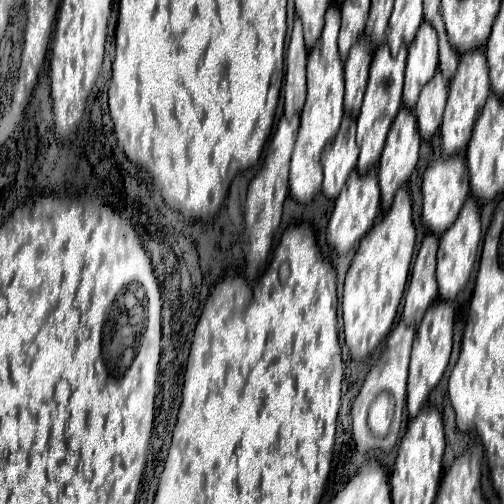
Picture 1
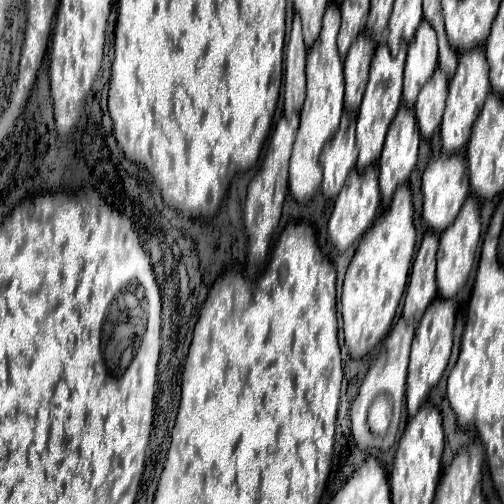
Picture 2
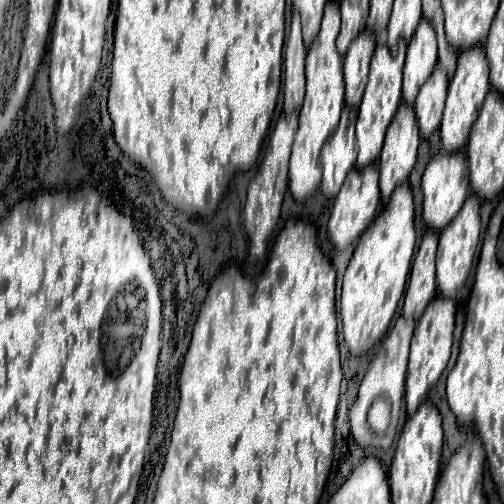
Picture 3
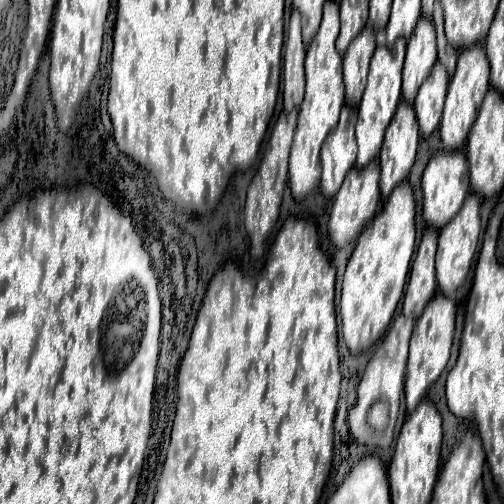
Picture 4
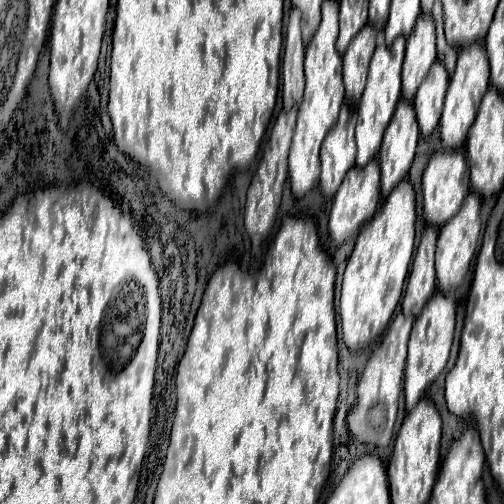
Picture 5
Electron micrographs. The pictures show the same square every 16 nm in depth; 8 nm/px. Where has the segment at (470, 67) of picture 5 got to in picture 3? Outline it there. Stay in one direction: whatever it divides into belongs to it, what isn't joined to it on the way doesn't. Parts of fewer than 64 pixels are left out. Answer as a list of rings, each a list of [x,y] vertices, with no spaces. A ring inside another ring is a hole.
[[[472,46],[464,52],[460,52],[458,56],[458,68],[454,78],[450,80],[448,86],[448,98],[446,98],[446,108],[444,108],[444,116],[440,122],[440,136],[442,136],[442,146],[446,152],[462,152],[466,148],[468,142],[468,132],[478,116],[480,104],[484,102],[486,92],[490,90],[490,82],[488,82],[488,58],[484,48]]]

